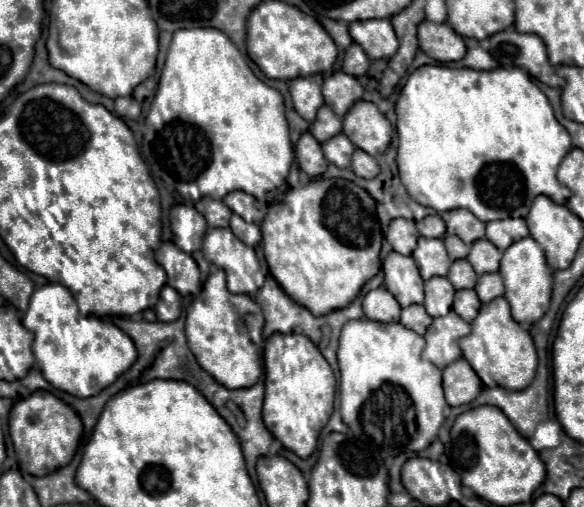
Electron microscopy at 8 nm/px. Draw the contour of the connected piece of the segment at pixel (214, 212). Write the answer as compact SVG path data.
M204 196L196 202L196 210L208 220L208 226L210 228L226 228L228 226L228 220L232 216L230 208L222 202L222 200L216 200L216 198L210 198L210 196Z

